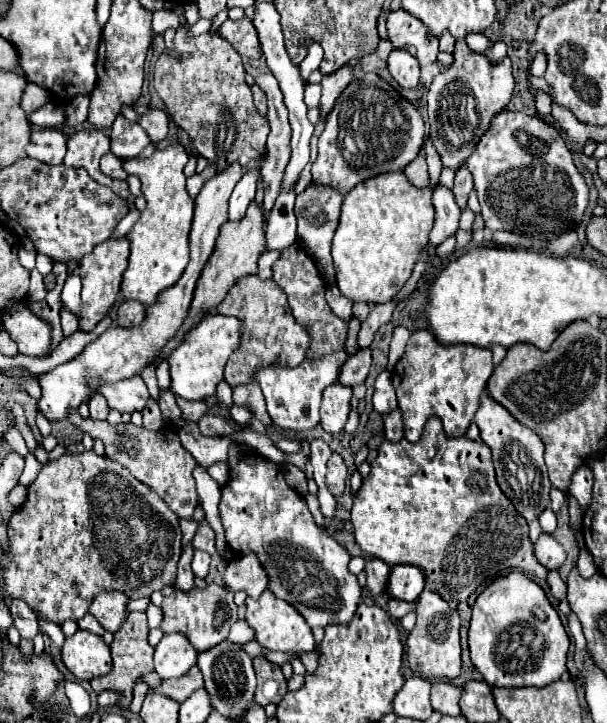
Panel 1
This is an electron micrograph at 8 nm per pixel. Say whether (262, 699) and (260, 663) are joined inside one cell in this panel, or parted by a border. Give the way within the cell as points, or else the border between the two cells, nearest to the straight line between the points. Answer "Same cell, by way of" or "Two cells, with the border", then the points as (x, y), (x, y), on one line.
Same cell, by way of (260, 697)

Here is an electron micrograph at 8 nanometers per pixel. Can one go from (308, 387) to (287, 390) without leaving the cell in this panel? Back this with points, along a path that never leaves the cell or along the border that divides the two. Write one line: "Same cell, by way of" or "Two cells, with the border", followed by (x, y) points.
Same cell, by way of (294, 396)

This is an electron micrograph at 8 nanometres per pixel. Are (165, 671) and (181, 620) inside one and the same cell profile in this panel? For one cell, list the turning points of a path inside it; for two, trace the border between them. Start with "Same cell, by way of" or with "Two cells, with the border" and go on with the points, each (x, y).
Two cells, with the border (165, 634), (182, 633), (198, 652)

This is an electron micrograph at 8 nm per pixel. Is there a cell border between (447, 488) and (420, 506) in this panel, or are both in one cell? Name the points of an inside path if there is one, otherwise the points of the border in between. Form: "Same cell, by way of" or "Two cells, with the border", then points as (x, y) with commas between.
Same cell, by way of (428, 485)

